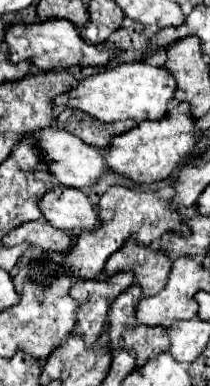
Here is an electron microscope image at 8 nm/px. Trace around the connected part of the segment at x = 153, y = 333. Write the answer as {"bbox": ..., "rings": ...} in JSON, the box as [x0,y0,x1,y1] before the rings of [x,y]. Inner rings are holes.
{"bbox":[106,285,170,367],"rings":[[[130,285],[126,291],[122,291],[114,303],[112,303],[112,309],[110,309],[110,319],[106,321],[108,323],[108,329],[106,329],[106,335],[108,335],[108,347],[110,351],[116,351],[116,349],[124,349],[124,347],[130,347],[130,351],[134,351],[136,355],[136,367],[140,367],[142,363],[146,363],[146,359],[152,359],[154,355],[166,351],[170,347],[170,339],[168,339],[168,329],[162,327],[162,325],[156,325],[156,327],[144,327],[136,321],[136,307],[142,299],[142,287],[140,285]]]}

